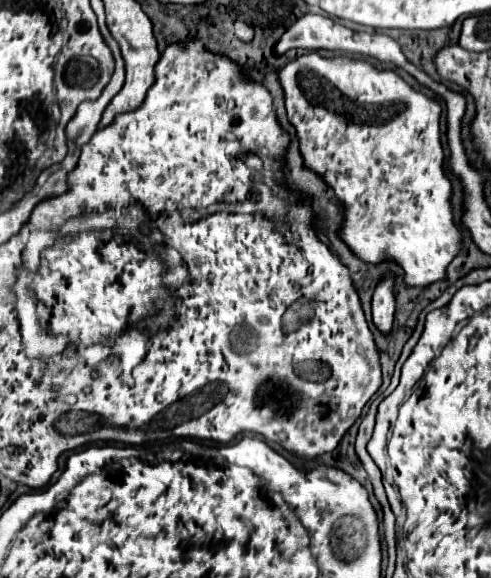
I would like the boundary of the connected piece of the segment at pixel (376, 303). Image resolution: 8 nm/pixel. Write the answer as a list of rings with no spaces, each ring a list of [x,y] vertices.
[[[385,276],[373,294],[373,322],[381,334],[389,334],[393,328],[393,312],[395,312],[395,298],[393,298],[393,276]]]

